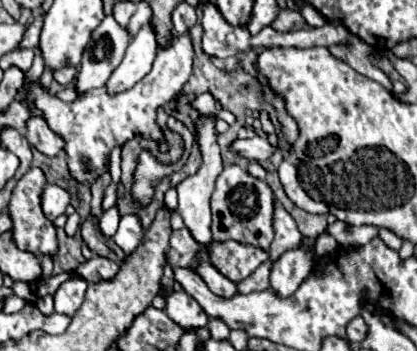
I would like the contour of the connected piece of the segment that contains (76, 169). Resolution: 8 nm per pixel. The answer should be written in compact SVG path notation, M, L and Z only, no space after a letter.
M189 34L173 36L171 46L157 52L157 58L153 62L151 72L137 82L131 90L125 90L121 94L109 96L105 86L89 91L89 94L79 96L75 102L65 104L57 96L53 96L47 90L41 90L39 82L31 84L31 96L35 98L35 106L43 112L49 128L63 138L65 142L65 154L67 154L67 168L75 182L79 184L93 184L107 172L107 158L115 146L123 146L133 136L141 136L145 140L153 140L159 144L161 152L169 150L169 144L165 142L163 130L157 126L157 110L171 102L177 94L181 94L189 74L191 74L191 62L193 62L193 46L189 40Z

